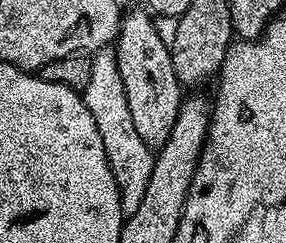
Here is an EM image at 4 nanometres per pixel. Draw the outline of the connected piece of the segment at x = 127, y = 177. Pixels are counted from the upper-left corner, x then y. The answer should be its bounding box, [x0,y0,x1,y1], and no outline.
[82,50,155,214]

